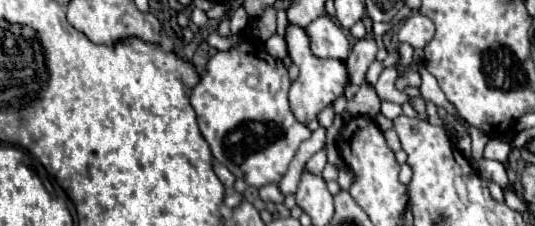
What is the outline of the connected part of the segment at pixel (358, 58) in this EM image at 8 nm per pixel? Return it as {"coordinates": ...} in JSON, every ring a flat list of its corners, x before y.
{"coordinates":[[362,38,354,44,354,48,352,48,352,52,346,60,348,76,350,76,352,84,362,84,364,82,366,70,374,62,376,52,378,52,378,46,376,46,374,38]]}

